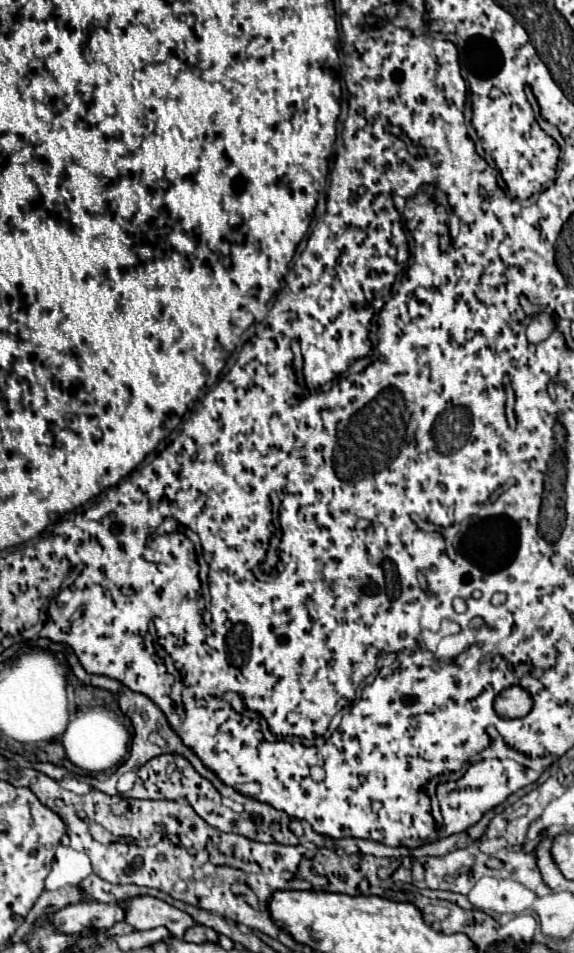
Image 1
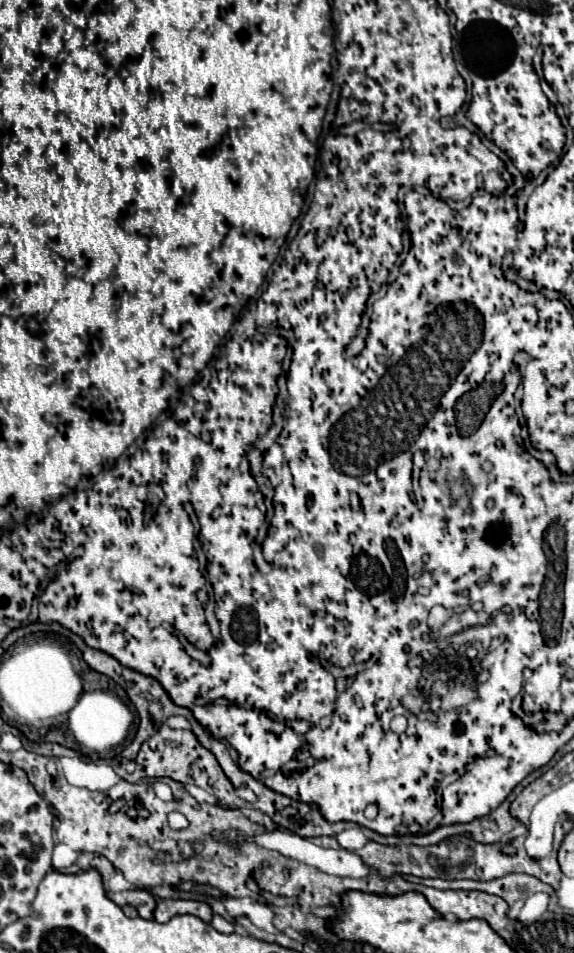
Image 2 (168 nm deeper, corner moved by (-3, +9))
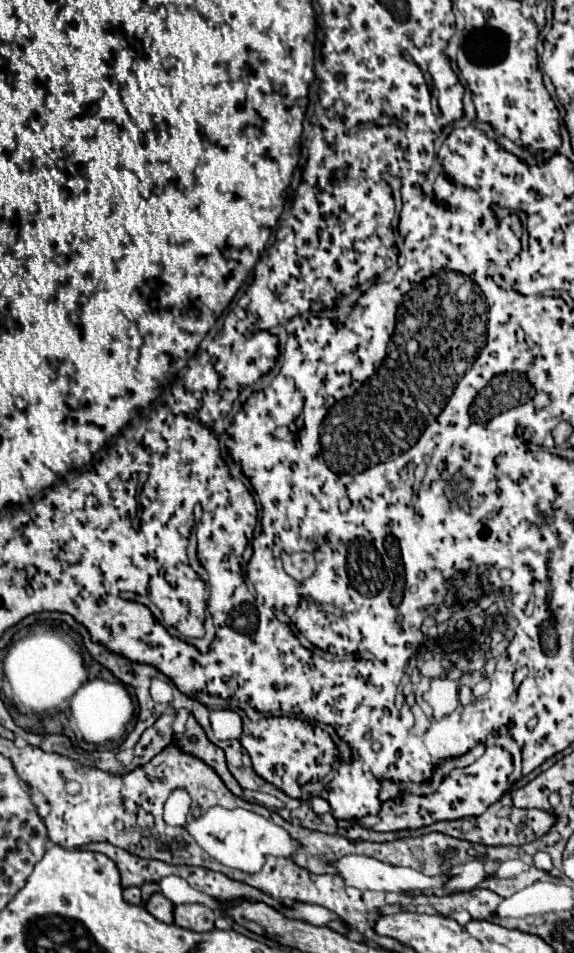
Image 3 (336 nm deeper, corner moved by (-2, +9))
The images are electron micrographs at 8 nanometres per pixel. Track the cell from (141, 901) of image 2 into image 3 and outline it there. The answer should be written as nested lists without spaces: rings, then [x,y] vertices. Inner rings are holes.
[[[153,893],[149,897],[149,901],[145,903],[145,909],[159,921],[163,923],[171,923],[171,911],[173,911],[173,903],[169,899],[165,899],[161,893]]]

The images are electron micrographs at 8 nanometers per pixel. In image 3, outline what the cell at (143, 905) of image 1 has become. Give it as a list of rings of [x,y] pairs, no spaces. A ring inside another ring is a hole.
[[[199,903],[189,905],[175,905],[173,907],[173,923],[191,931],[211,931],[215,929],[215,915],[209,907]]]

